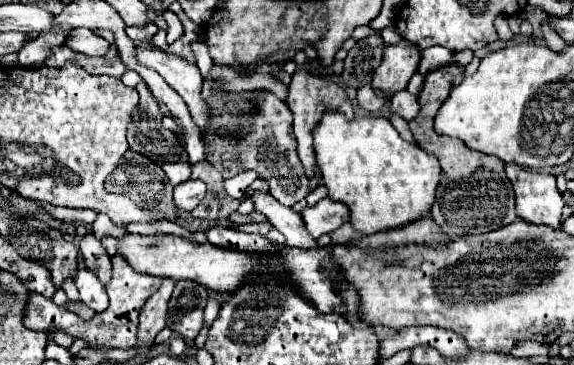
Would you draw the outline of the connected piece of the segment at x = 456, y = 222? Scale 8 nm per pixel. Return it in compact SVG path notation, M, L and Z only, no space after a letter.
M448 63L444 67L438 67L430 71L424 77L422 91L418 95L420 103L420 113L410 121L410 131L414 133L416 143L424 149L430 151L432 155L438 157L440 167L442 167L442 179L436 189L436 201L430 207L430 213L434 221L442 227L444 233L458 237L458 235L476 235L476 233L488 233L498 227L504 227L512 221L516 221L516 209L514 209L514 189L510 179L506 177L504 171L504 161L486 155L480 151L472 151L466 147L462 139L456 137L446 137L438 135L434 131L434 117L440 105L446 101L452 81L464 75L464 67L456 63Z

